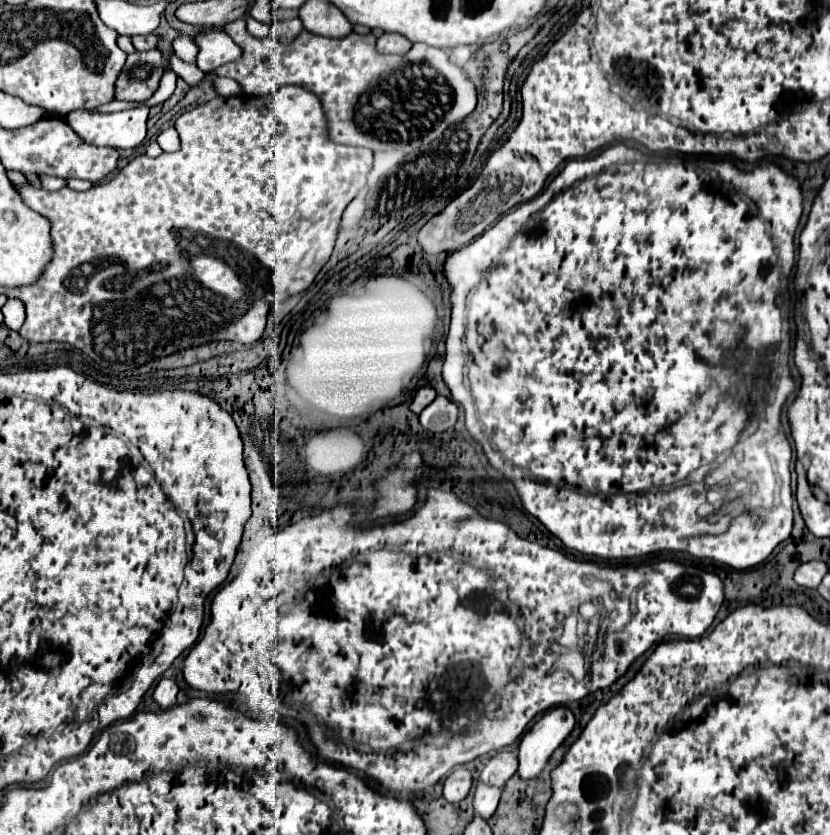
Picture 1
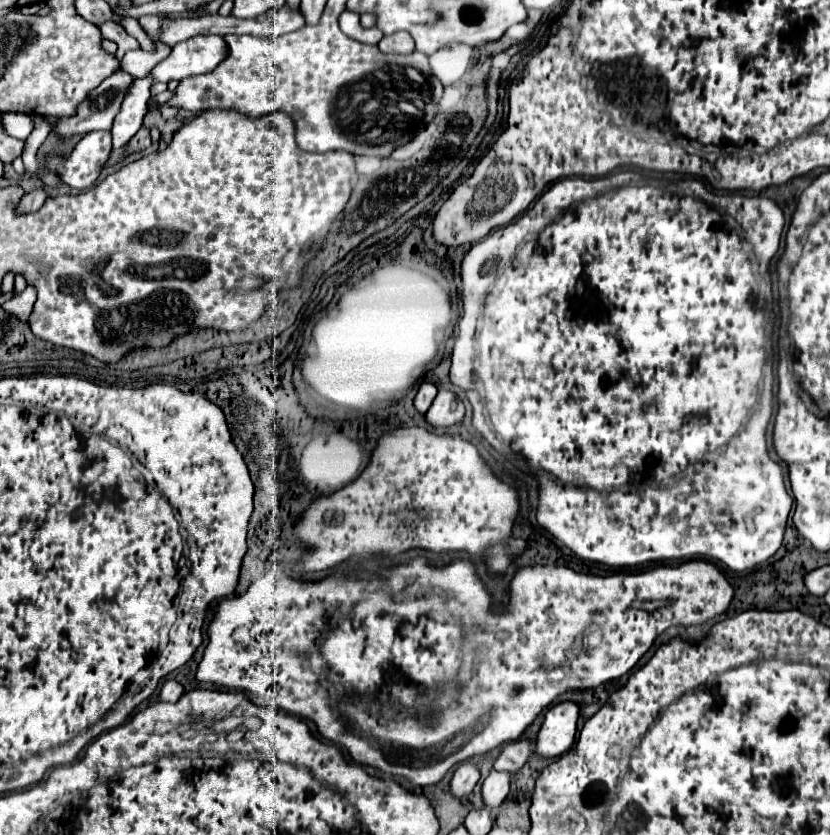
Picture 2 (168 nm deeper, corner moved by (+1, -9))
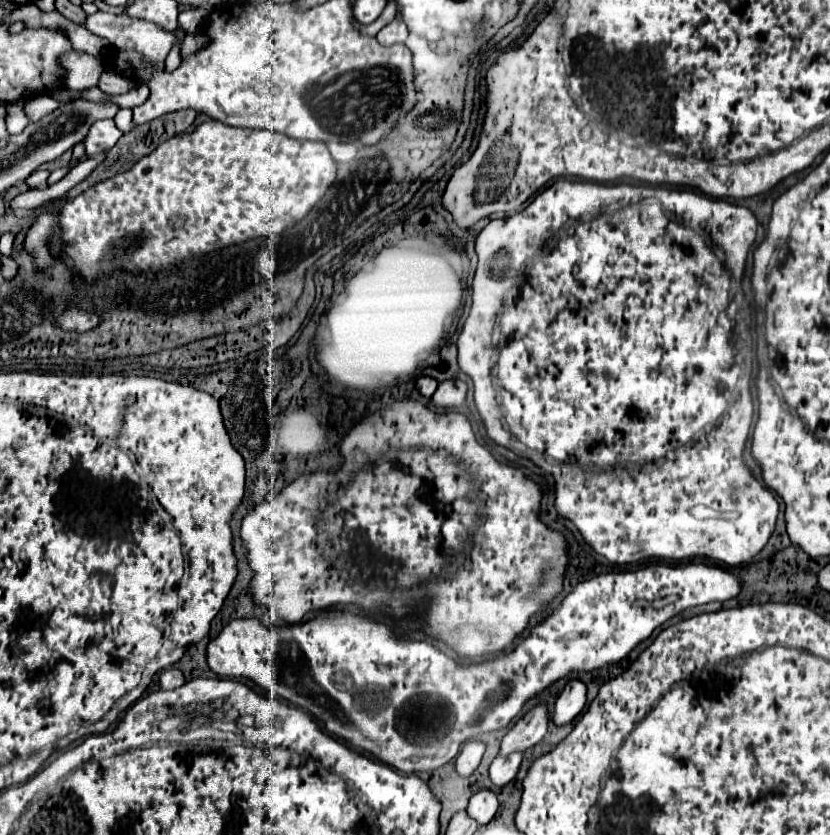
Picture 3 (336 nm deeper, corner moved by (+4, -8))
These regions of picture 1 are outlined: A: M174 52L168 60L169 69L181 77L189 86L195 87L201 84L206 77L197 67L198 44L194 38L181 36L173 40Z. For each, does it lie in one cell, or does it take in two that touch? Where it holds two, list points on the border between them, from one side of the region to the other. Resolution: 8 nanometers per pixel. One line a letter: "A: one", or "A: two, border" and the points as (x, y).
A: two, border (174, 51), (181, 60), (196, 65)

